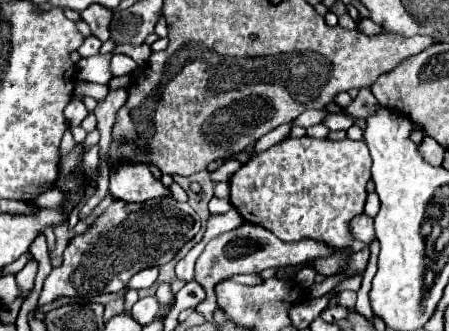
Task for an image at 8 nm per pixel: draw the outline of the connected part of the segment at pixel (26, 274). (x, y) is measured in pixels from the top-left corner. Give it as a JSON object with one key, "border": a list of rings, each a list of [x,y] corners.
{"border":[[[31,258],[31,260],[25,264],[25,268],[17,274],[17,279],[20,279],[23,293],[30,291],[33,288],[36,274],[37,260],[35,260],[35,258]]]}

